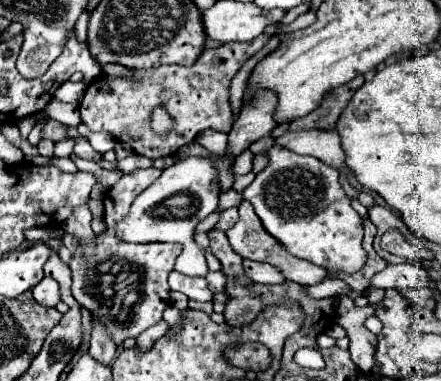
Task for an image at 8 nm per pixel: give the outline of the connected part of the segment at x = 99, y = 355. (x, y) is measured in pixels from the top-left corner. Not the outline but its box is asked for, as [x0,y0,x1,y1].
[88,319,116,365]

